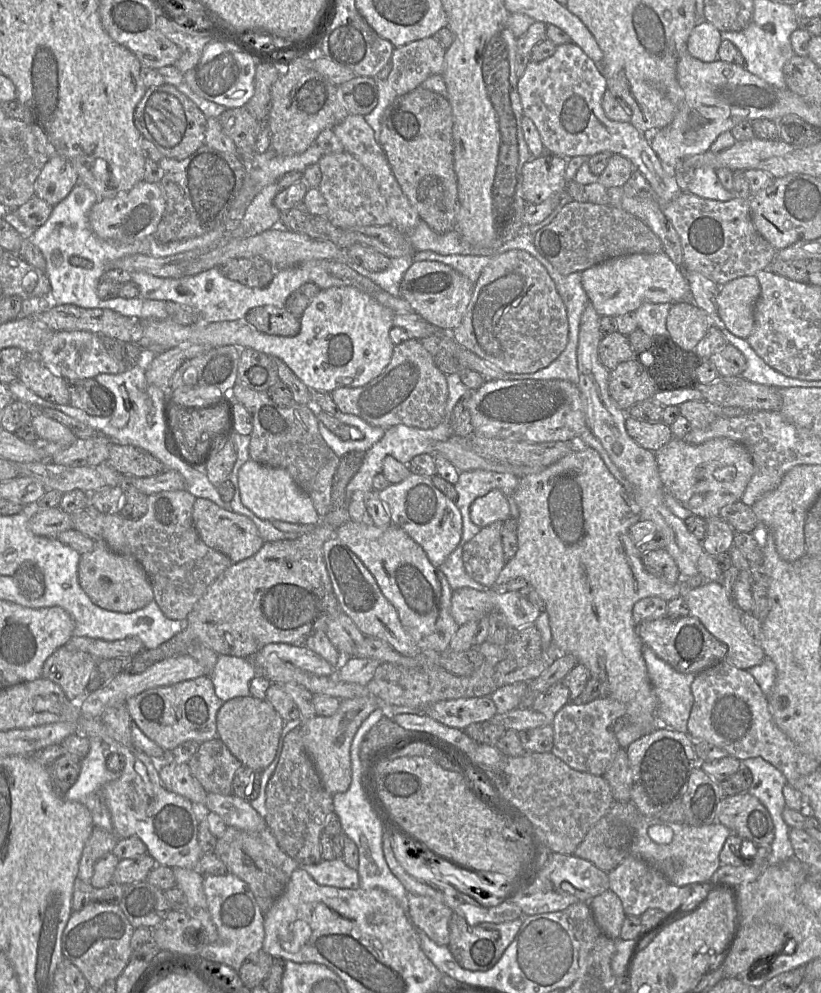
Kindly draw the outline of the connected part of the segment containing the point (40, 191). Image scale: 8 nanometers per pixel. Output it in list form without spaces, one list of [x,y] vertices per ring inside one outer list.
[[[64,157],[48,159],[35,182],[35,195],[52,207],[61,202],[78,183],[78,174]]]

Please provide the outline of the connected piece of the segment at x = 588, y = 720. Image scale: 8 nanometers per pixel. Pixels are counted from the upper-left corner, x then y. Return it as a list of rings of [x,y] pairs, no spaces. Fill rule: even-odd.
[[[601,698],[587,704],[568,702],[552,720],[551,752],[574,770],[602,776],[620,749],[612,725],[625,714],[625,704],[612,698]]]

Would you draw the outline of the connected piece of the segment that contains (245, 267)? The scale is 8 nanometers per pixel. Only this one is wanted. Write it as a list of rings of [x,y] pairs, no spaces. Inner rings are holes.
[[[260,257],[231,259],[220,266],[228,279],[252,288],[264,288],[272,281],[275,269]]]

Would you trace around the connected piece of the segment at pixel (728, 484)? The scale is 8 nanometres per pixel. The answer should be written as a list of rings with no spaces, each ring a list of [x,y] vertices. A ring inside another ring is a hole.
[[[673,437],[654,454],[665,490],[685,509],[704,520],[719,517],[724,506],[740,501],[754,474],[748,449],[729,438],[713,438],[703,444],[691,445]]]

